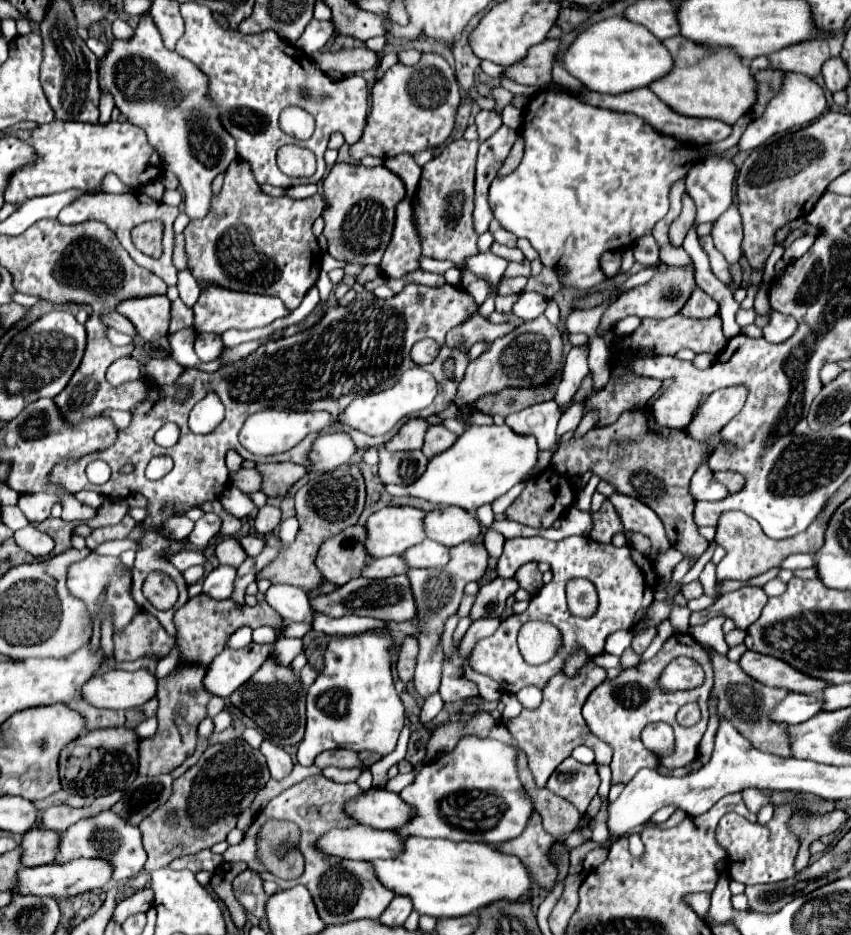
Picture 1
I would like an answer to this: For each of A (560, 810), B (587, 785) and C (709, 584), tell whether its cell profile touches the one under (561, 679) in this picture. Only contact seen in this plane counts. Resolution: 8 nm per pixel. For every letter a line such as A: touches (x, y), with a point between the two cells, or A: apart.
A: touches (531, 772)
B: touches (555, 769)
C: apart

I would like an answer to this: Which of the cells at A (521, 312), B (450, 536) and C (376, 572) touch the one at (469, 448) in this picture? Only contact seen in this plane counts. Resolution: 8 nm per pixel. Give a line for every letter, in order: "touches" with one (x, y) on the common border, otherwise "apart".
A: apart
B: touches (457, 507)
C: apart

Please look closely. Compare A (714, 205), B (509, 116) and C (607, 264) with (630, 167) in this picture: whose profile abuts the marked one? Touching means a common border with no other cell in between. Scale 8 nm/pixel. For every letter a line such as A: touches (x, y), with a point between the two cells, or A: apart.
A: touches (695, 164)
B: touches (524, 120)
C: touches (599, 260)

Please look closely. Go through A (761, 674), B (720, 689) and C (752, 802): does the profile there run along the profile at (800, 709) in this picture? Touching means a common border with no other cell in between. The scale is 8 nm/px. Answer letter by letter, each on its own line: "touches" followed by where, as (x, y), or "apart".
A: touches (804, 693)
B: touches (770, 711)
C: apart

